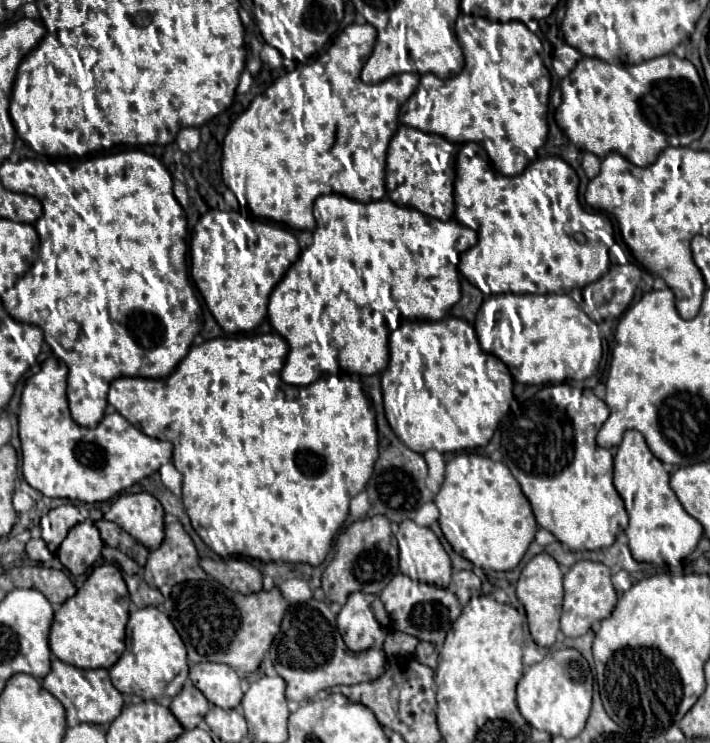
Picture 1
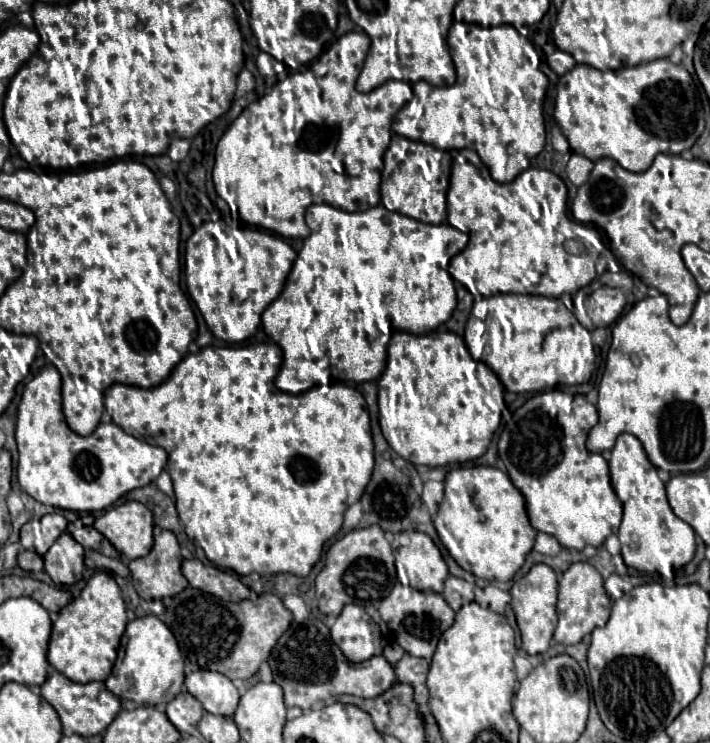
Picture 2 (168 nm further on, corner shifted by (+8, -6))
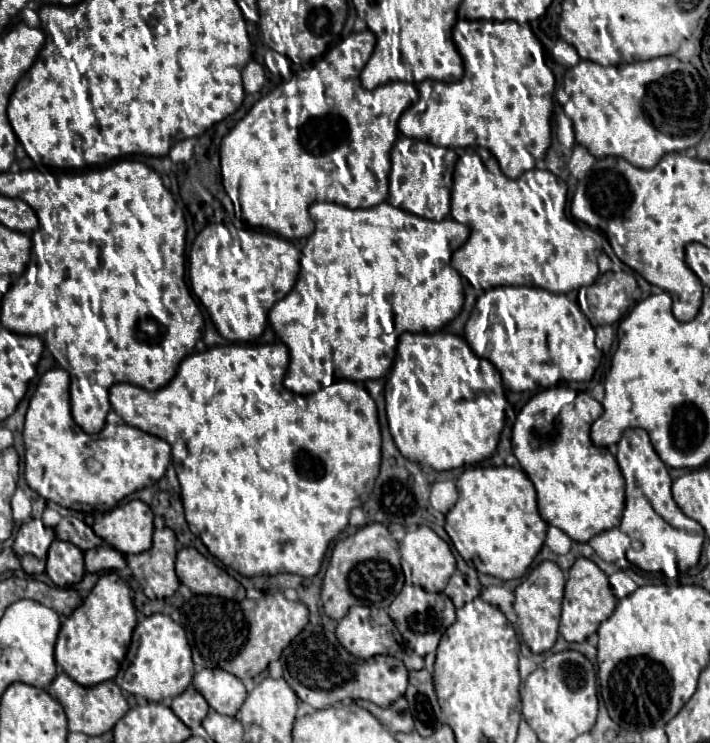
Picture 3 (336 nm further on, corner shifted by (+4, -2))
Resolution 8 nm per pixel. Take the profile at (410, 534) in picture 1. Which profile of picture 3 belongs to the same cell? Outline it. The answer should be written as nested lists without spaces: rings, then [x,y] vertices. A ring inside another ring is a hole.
[[[419,525],[415,531],[409,531],[403,537],[399,543],[399,559],[405,584],[423,587],[425,591],[443,591],[455,571],[455,557],[451,553],[451,547],[427,525]]]

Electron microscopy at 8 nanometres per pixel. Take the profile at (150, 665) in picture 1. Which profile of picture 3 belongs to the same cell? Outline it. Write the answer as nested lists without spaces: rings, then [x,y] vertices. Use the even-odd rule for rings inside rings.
[[[155,613],[137,623],[115,683],[131,695],[145,697],[147,701],[163,701],[181,695],[189,687],[193,673],[191,647],[185,629],[169,615]]]

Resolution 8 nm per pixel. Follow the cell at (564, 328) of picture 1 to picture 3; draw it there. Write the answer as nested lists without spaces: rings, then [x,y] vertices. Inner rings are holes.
[[[495,287],[495,289],[489,289],[489,291],[485,291],[485,293],[477,299],[475,309],[471,311],[469,321],[465,323],[464,339],[469,343],[469,347],[475,351],[475,355],[479,355],[479,357],[491,361],[491,363],[497,367],[497,371],[501,373],[505,388],[510,391],[541,391],[541,389],[553,387],[553,385],[557,385],[557,383],[562,381],[589,381],[589,379],[593,377],[593,373],[595,373],[599,361],[601,361],[601,351],[599,351],[595,345],[595,328],[589,323],[589,319],[581,313],[577,302],[577,291],[574,291],[576,292],[576,299],[570,300],[567,296],[568,293],[566,293],[566,295],[555,295],[555,293],[549,293],[549,291],[539,289],[539,287]]]

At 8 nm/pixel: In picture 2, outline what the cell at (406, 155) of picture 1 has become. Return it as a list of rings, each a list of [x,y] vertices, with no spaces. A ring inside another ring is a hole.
[[[393,135],[387,153],[383,155],[385,167],[381,173],[381,203],[389,211],[397,211],[411,219],[441,225],[447,219],[447,187],[449,173],[443,165],[445,151],[431,145],[411,141],[401,135]]]

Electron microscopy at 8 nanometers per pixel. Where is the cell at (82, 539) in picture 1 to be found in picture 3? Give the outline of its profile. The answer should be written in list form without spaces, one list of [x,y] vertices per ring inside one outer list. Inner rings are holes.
[[[53,541],[47,555],[47,575],[57,587],[77,585],[85,575],[83,551],[67,541]]]

